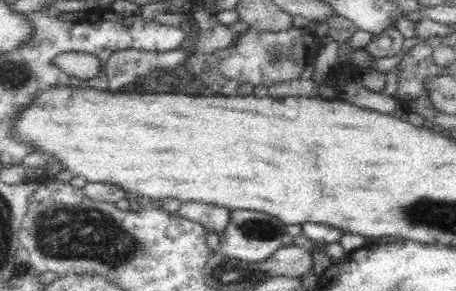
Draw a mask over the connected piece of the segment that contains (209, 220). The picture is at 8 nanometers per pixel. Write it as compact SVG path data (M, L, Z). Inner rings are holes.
M186 202L180 206L178 214L182 218L202 224L208 232L218 232L218 234L222 234L222 230L230 222L228 208L220 208L220 206L212 206L212 204L204 204L204 202Z

